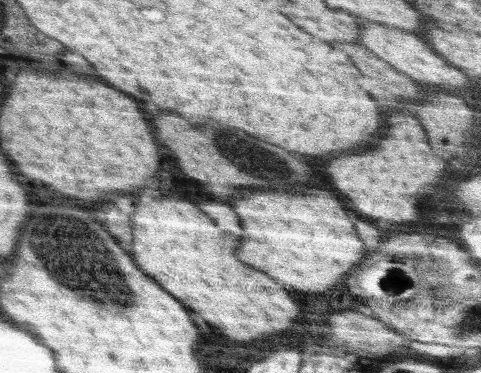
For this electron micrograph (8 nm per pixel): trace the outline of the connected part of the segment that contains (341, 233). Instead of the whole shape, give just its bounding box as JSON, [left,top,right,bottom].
[230,190,366,296]

